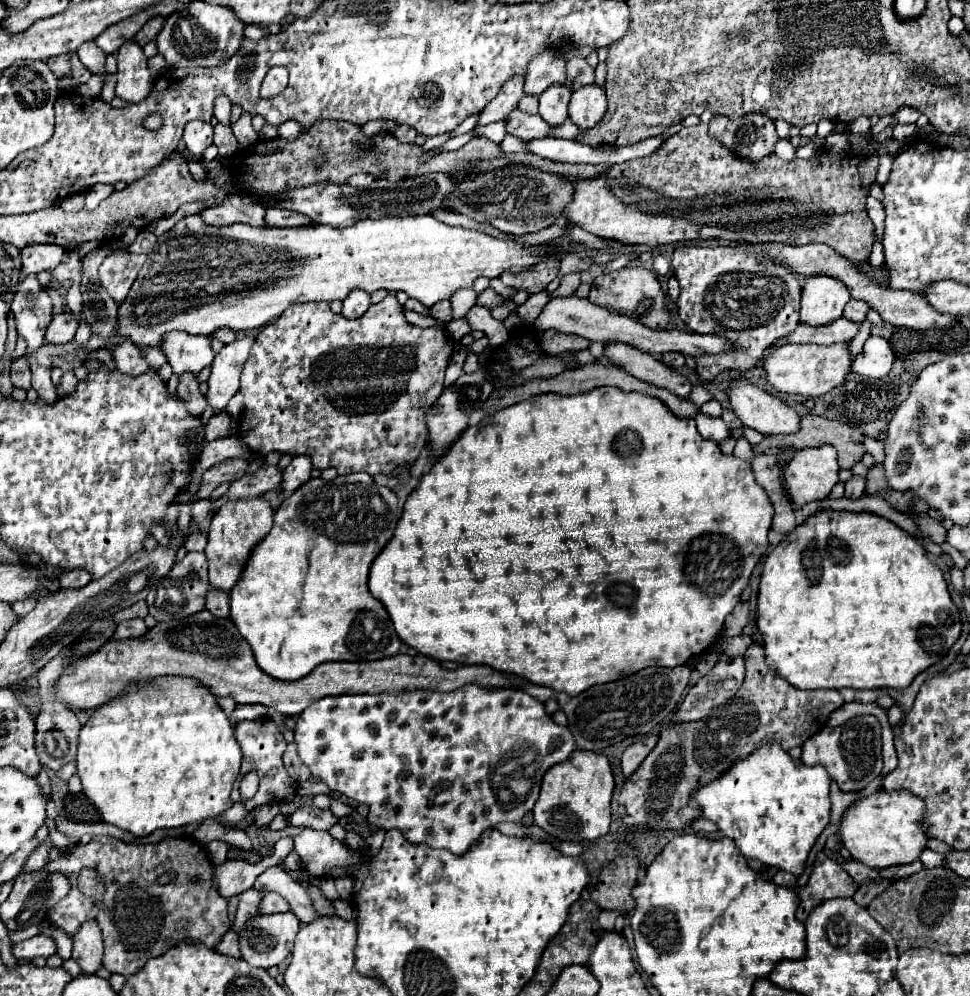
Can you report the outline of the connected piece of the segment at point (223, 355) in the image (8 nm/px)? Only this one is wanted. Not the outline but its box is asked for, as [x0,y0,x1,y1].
[205,337,253,415]

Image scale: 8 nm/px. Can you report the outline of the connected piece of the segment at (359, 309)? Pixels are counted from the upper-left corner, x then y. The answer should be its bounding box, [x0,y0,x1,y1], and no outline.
[341,291,371,319]

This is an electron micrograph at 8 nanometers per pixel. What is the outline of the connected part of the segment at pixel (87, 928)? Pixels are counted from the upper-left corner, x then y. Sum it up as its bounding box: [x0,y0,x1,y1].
[73,921,103,975]

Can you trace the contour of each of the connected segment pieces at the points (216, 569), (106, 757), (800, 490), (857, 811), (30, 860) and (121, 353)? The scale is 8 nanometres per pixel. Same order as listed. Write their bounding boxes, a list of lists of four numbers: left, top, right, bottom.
[[205,499,273,593],[77,679,241,837],[785,447,839,507],[841,791,927,869],[23,843,49,871],[111,341,153,375]]

